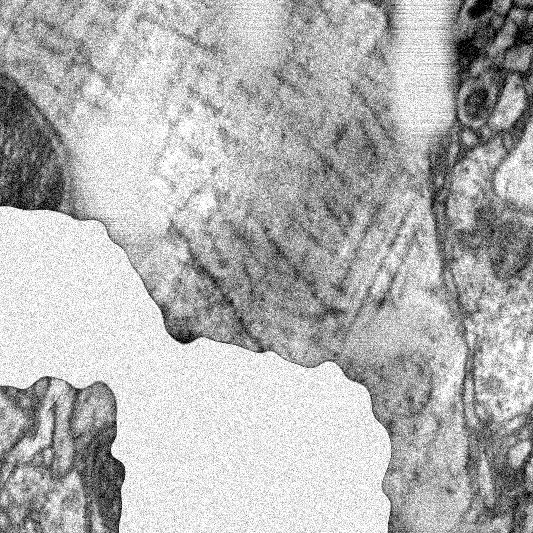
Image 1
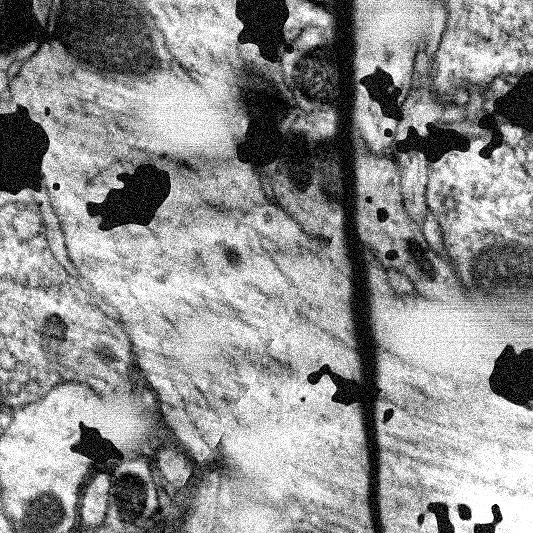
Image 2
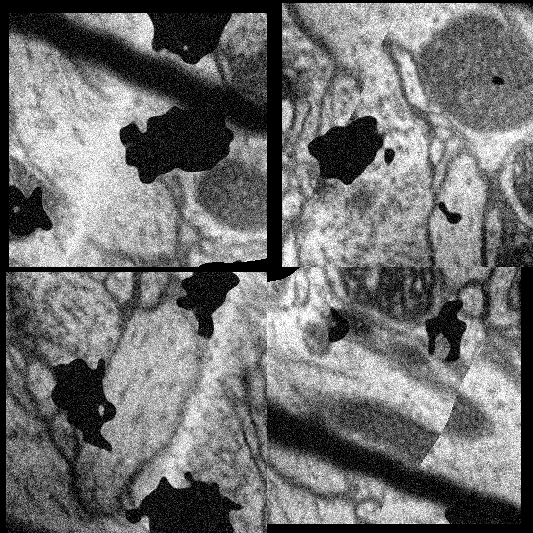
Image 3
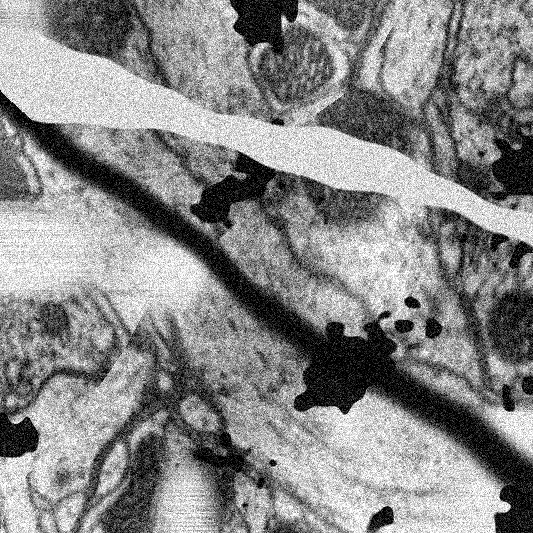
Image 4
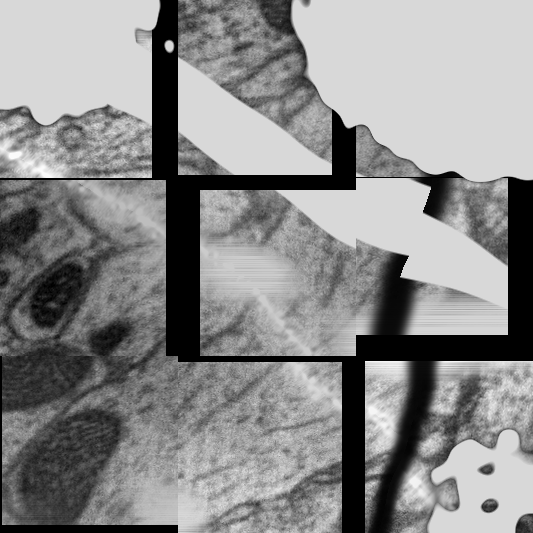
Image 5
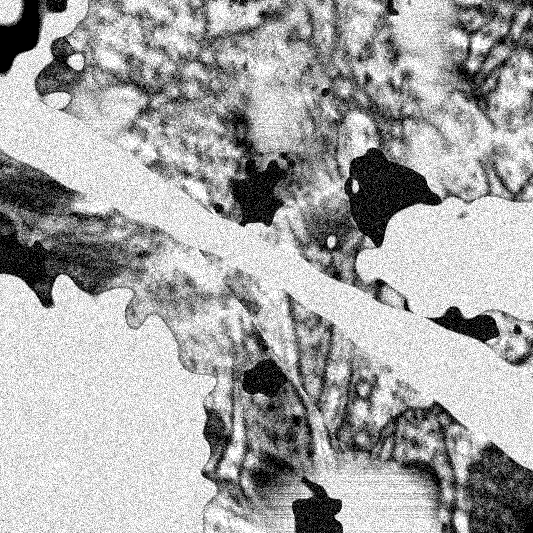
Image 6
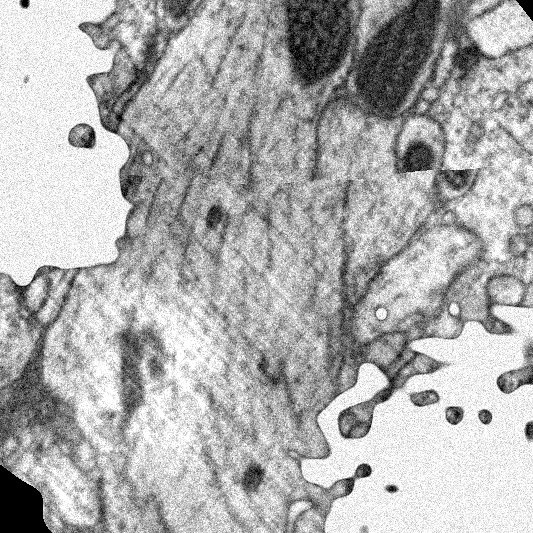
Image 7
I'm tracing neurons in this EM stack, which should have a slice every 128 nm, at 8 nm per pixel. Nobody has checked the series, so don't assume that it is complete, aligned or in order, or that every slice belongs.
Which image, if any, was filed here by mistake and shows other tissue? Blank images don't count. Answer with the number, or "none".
6

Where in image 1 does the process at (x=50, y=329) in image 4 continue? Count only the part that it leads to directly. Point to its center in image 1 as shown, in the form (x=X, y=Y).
(x=498, y=252)

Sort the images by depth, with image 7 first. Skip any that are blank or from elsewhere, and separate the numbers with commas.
7, 5, 1, 2, 4, 3

